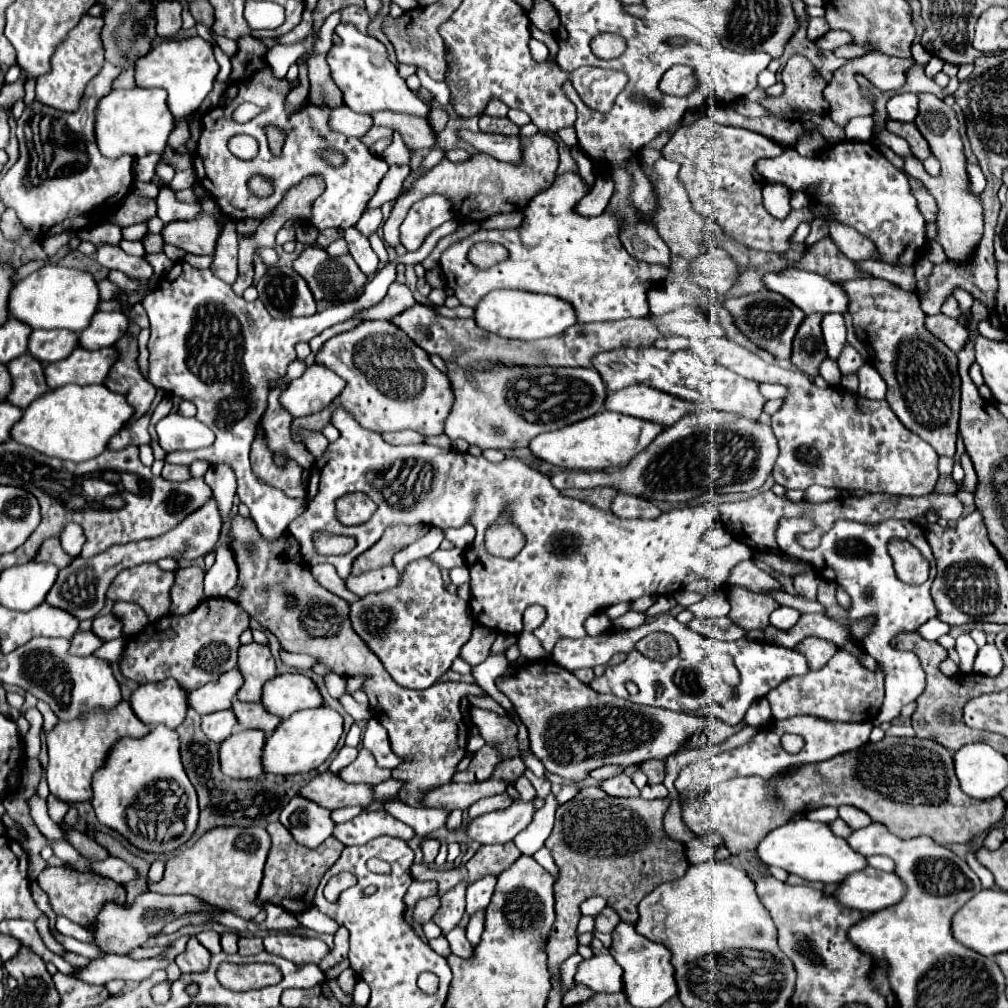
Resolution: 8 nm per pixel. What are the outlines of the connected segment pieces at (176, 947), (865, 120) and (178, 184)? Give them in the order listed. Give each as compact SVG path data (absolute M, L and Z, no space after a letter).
M180 938L172 942L170 950L164 956L150 958L150 960L130 960L126 956L110 954L102 960L92 960L86 968L78 970L76 976L86 984L106 984L116 978L140 982L140 980L150 978L150 974L154 974L156 970L166 970L166 966L176 958L176 954L184 950L186 940L188 938Z
M871 115L851 119L844 128L845 138L850 141L867 142L871 140L874 122Z
M190 168L190 170L176 172L176 176L174 176L172 182L170 182L170 188L172 188L174 192L178 192L178 190L184 190L184 188L192 188L194 182L196 182L196 178L194 178L194 170Z

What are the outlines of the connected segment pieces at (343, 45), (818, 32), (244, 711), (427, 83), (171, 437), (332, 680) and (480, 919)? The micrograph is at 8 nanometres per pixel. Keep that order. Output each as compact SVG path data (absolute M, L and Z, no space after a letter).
M338 24L334 32L338 34L340 42L334 44L332 50L326 54L326 62L332 70L332 80L344 94L346 106L362 114L370 114L374 110L394 110L422 118L428 116L428 106L418 100L418 96L406 86L396 66L388 60L386 48L378 40L358 32L352 24Z
M810 18L808 20L808 38L812 40L812 42L816 42L822 34L826 34L830 30L830 26L828 26L828 22L824 20L824 18Z
M234 698L232 710L234 710L236 720L238 720L238 726L242 730L256 728L256 730L262 730L262 732L270 734L270 732L274 732L274 728L280 722L280 718L274 718L274 714L266 712L260 702L258 704L246 704L246 702L238 702Z
M418 68L418 78L420 78L422 86L432 94L432 100L434 100L436 104L440 104L440 106L446 106L446 104L448 104L450 92L448 92L448 86L446 86L444 82L432 80L432 78L430 78L424 70L420 70L420 68Z
M182 414L164 416L156 424L156 434L160 438L160 446L166 452L196 450L202 446L210 446L214 442L214 434L208 426L200 424L196 418L184 418Z
M326 674L324 676L324 682L326 682L326 688L328 688L328 692L330 692L330 696L334 696L334 698L338 698L338 696L342 696L344 694L344 686L346 686L346 680L342 678L342 676L336 676L336 674Z
M484 912L482 914L476 914L474 918L470 918L468 922L468 928L466 928L466 938L472 946L476 946L480 942L480 934L482 934L482 928L484 928Z

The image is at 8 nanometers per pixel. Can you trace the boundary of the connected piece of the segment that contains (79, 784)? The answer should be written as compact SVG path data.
M122 700L118 708L110 712L96 710L94 714L82 714L82 718L76 718L74 722L58 722L56 728L46 736L48 756L50 756L46 778L50 794L54 794L58 800L68 804L92 800L94 772L106 764L112 746L122 738L142 738L148 732L150 728L138 722L138 718L134 718L134 712L130 710L126 700Z

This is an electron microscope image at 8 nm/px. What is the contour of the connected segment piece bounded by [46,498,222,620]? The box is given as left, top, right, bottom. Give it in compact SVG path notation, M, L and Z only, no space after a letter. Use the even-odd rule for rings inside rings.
M212 498L206 506L202 506L202 510L196 510L194 514L190 514L190 518L180 522L174 530L170 530L164 536L142 540L142 542L130 542L126 546L112 546L110 550L106 550L94 558L88 558L88 560L74 558L70 566L66 566L58 572L54 586L46 594L46 602L50 606L56 606L56 608L72 614L76 620L90 620L102 610L104 600L106 600L106 590L108 590L112 578L120 570L138 566L142 562L158 562L160 558L166 558L166 556L176 558L176 560L194 560L194 558L206 556L216 546L221 524L218 510L214 506L214 498Z

